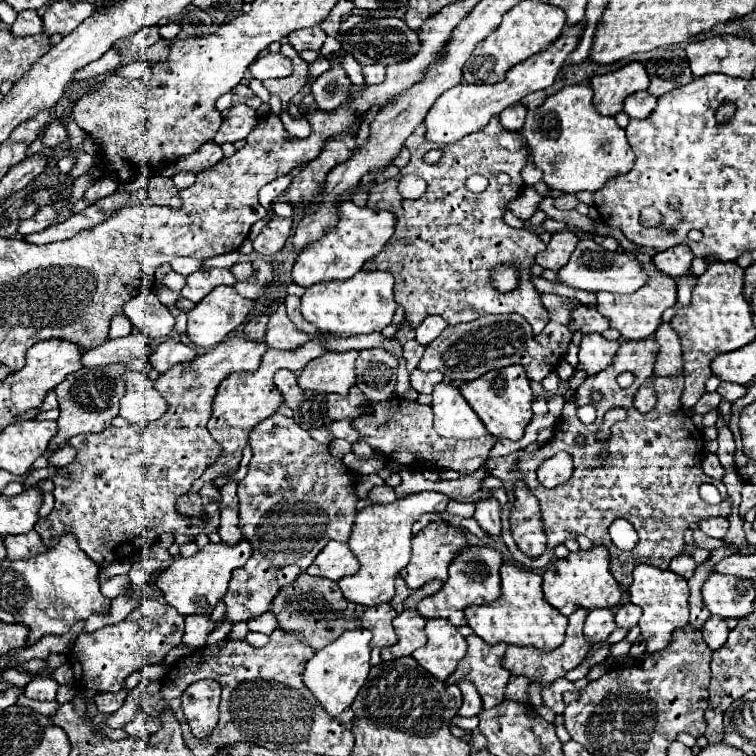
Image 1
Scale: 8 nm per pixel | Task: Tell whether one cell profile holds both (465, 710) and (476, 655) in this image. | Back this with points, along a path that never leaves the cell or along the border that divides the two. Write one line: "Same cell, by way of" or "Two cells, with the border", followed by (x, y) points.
Two cells, with the border (457, 683), (460, 683), (462, 679), (469, 679), (470, 683), (473, 683), (474, 687), (477, 687), (478, 695), (480, 695), (481, 697), (484, 709)

